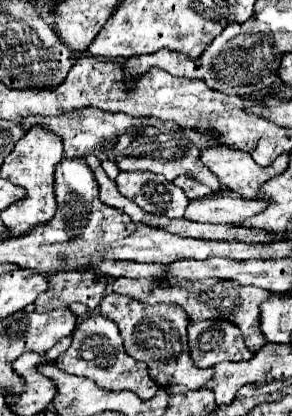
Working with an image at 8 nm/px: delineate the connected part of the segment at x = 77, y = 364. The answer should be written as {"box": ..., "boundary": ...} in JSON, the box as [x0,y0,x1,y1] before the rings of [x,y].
{"box":[55,314,159,400],"boundary":[[[89,314],[77,324],[73,332],[73,344],[55,360],[55,364],[67,374],[91,378],[93,382],[97,382],[97,386],[105,390],[131,390],[141,400],[151,400],[159,390],[155,380],[151,380],[147,368],[125,354],[115,322],[103,318],[101,314]]]}

